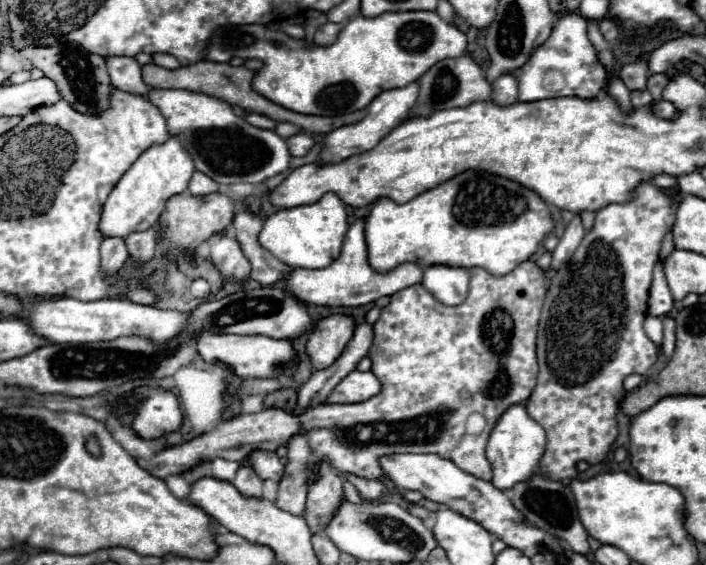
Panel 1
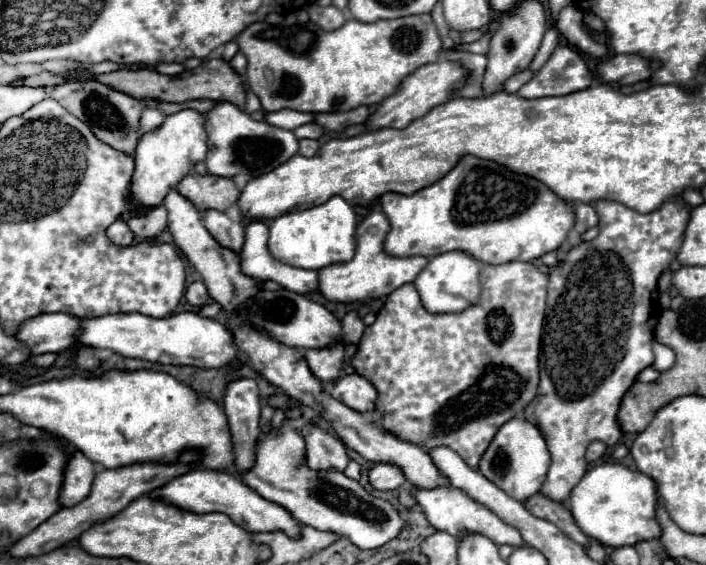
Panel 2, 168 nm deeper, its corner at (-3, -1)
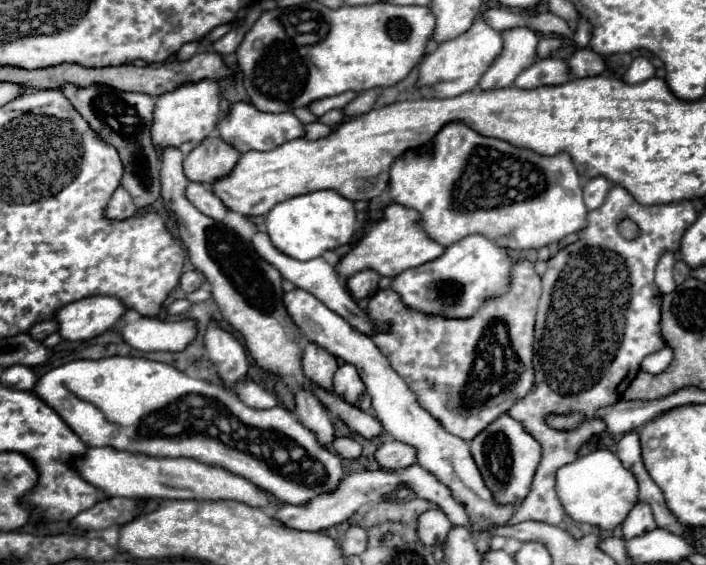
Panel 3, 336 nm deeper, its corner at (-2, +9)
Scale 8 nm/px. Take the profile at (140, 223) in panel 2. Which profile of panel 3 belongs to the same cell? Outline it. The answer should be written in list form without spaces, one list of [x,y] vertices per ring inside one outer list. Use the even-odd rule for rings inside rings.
[[[64,86],[62,94],[72,102],[72,106],[88,120],[90,128],[112,144],[124,164],[122,186],[132,194],[136,208],[146,208],[160,198],[160,148],[150,138],[152,110],[156,104],[154,96],[142,92],[120,92],[108,86]]]

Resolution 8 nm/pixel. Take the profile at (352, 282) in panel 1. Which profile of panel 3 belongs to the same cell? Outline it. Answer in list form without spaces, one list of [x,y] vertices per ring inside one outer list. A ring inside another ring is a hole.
[[[390,204],[384,210],[384,218],[378,222],[368,222],[364,228],[362,238],[358,240],[356,248],[350,250],[338,264],[336,264],[336,272],[342,278],[350,278],[352,274],[372,268],[376,270],[380,276],[388,276],[394,278],[400,272],[408,270],[408,268],[416,268],[422,266],[426,262],[432,262],[436,258],[440,258],[444,254],[444,246],[434,242],[422,226],[422,216],[418,210],[414,208],[406,208],[402,204]]]

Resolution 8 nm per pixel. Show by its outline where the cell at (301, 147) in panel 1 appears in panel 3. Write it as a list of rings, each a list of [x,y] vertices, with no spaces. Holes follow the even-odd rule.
[[[314,122],[314,124],[308,124],[308,126],[306,126],[306,138],[308,138],[308,140],[324,138],[324,136],[328,136],[330,132],[332,132],[332,128],[326,126],[326,124],[322,124],[322,122]]]

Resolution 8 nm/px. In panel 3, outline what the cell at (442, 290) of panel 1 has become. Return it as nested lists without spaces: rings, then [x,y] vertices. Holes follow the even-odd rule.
[[[472,234],[448,246],[446,254],[440,258],[398,274],[392,280],[390,288],[408,308],[420,310],[422,314],[442,318],[470,318],[484,302],[498,298],[510,290],[514,266],[516,258],[512,258],[506,248],[496,246],[482,234]]]

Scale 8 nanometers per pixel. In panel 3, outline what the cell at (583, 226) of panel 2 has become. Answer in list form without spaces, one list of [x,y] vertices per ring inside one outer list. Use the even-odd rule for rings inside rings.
[[[604,176],[590,178],[584,186],[584,202],[586,202],[588,210],[594,210],[596,206],[600,206],[604,202],[608,190],[610,190],[610,182]]]

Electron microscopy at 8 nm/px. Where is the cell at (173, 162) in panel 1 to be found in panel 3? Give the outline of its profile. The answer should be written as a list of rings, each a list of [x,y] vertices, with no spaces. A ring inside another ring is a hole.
[[[198,80],[178,86],[172,92],[166,92],[156,98],[154,124],[152,124],[152,142],[156,146],[180,146],[182,142],[202,142],[214,132],[220,122],[220,86],[216,80]]]

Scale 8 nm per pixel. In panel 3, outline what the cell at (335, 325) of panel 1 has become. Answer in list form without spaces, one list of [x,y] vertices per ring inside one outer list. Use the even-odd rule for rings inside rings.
[[[308,344],[302,354],[302,370],[306,380],[314,386],[332,392],[332,376],[338,370],[338,364],[330,352],[316,344]]]

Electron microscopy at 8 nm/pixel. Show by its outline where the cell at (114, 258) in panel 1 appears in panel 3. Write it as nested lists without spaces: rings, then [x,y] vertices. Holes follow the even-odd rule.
[[[118,186],[110,198],[110,204],[108,204],[108,210],[106,210],[106,216],[108,218],[116,218],[116,220],[124,220],[124,218],[130,218],[132,214],[136,214],[136,206],[130,198],[130,194]]]

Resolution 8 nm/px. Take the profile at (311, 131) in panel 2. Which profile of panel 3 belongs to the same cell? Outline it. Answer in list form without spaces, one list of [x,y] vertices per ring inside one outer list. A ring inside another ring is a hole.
[[[334,108],[334,110],[330,110],[330,112],[326,112],[322,118],[320,118],[320,122],[324,122],[324,124],[328,124],[328,126],[338,126],[340,122],[344,120],[344,112],[340,110],[340,108]]]

